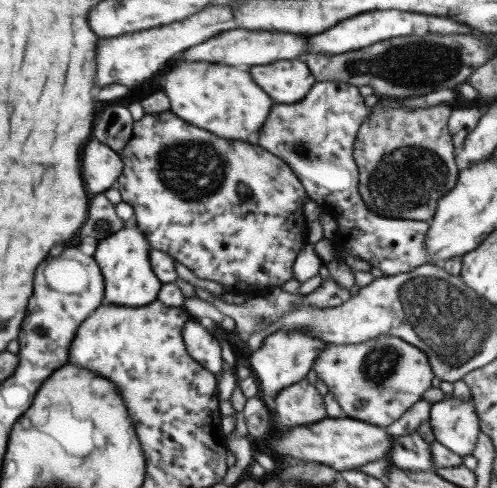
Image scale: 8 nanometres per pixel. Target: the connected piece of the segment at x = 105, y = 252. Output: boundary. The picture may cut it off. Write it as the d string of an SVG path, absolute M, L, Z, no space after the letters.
M135 222L120 228L119 232L98 243L93 257L104 278L104 305L118 305L129 308L144 307L155 302L161 286L158 276L154 274L150 264L150 249L146 247L145 235Z

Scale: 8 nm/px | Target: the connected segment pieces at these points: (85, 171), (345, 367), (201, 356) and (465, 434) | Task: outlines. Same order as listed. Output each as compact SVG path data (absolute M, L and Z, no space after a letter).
M90 140L86 144L82 154L82 176L90 192L98 194L111 189L114 182L119 181L123 166L120 154L110 146L98 140Z
M380 335L358 344L327 344L316 357L312 370L328 386L329 392L334 394L344 412L344 416L368 421L370 424L382 427L390 426L400 419L413 404L421 401L424 392L432 387L432 380L435 376L428 356L424 351L392 335Z
M188 320L182 326L182 336L188 354L197 360L206 370L210 370L216 376L222 372L222 349L218 339L207 331L200 322Z
M453 395L432 404L429 418L436 442L458 456L472 455L475 450L480 418L475 405Z

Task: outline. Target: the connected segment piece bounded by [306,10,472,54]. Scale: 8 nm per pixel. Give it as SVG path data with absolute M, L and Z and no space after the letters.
M388 10L388 12L368 12L368 14L360 14L354 18L348 18L336 26L332 26L326 32L308 36L308 54L342 54L342 52L350 52L350 50L360 50L366 46L372 46L374 42L380 40L388 40L399 36L408 36L408 34L416 34L422 36L426 32L444 34L471 34L472 30L468 28L468 24L464 26L462 22L454 22L448 20L448 16L428 16L428 14L416 14L416 12L398 12L398 10Z

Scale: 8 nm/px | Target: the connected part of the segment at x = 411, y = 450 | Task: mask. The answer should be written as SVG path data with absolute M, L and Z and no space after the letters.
M418 430L412 434L394 438L394 448L392 448L392 465L400 470L410 471L430 471L432 455L430 455L430 444L422 437Z

